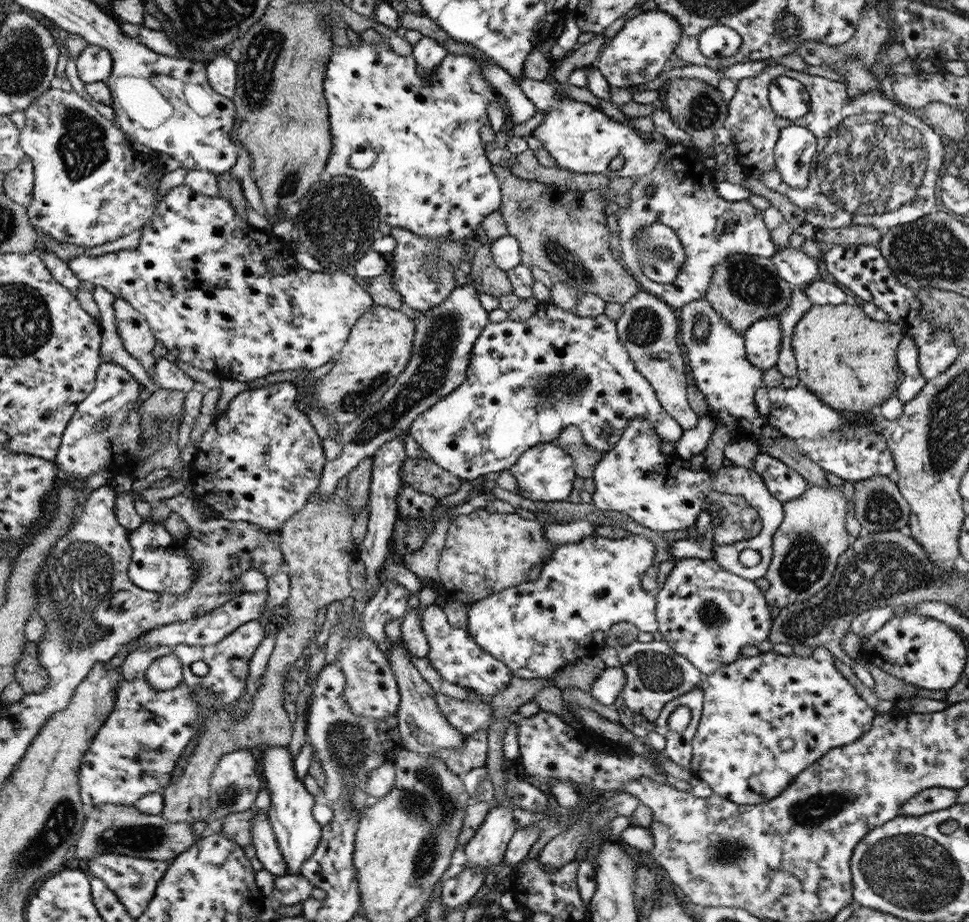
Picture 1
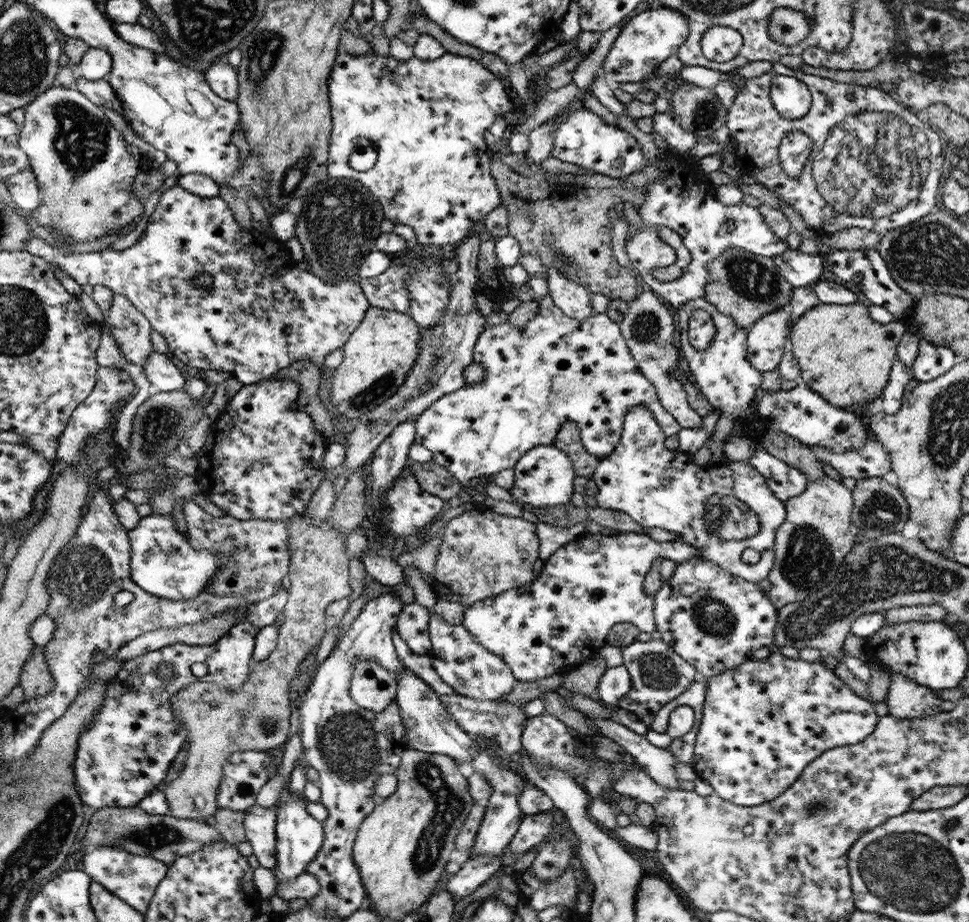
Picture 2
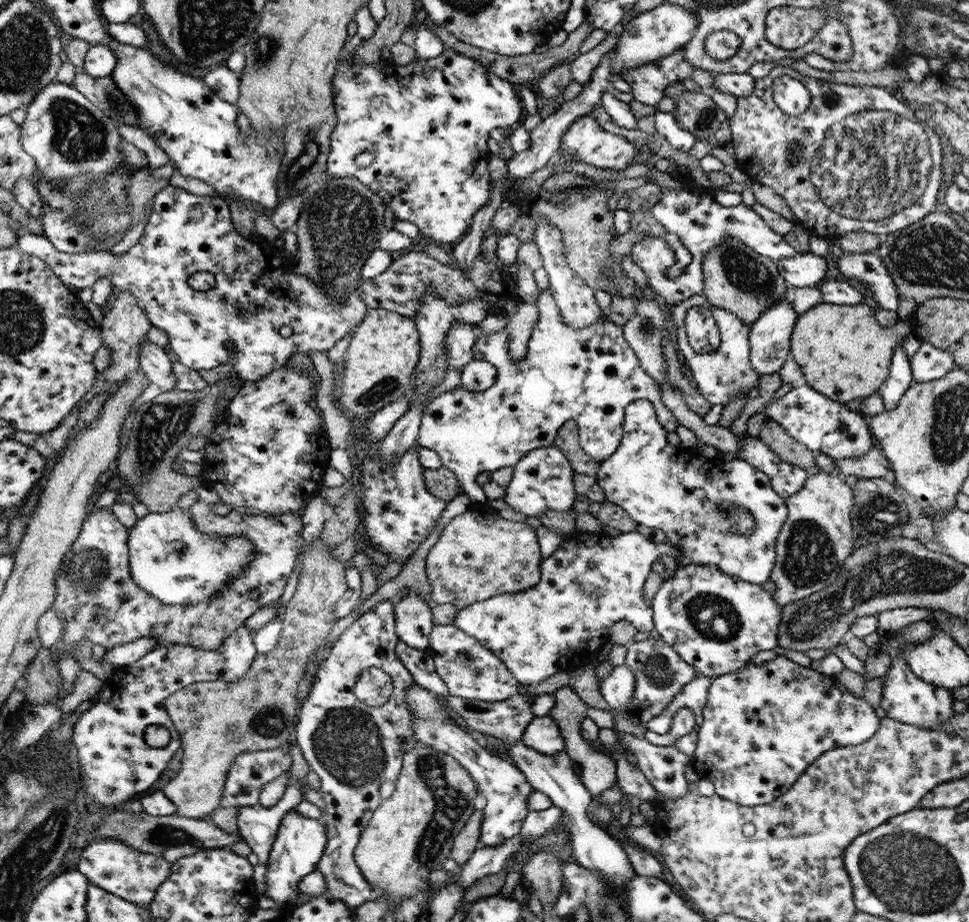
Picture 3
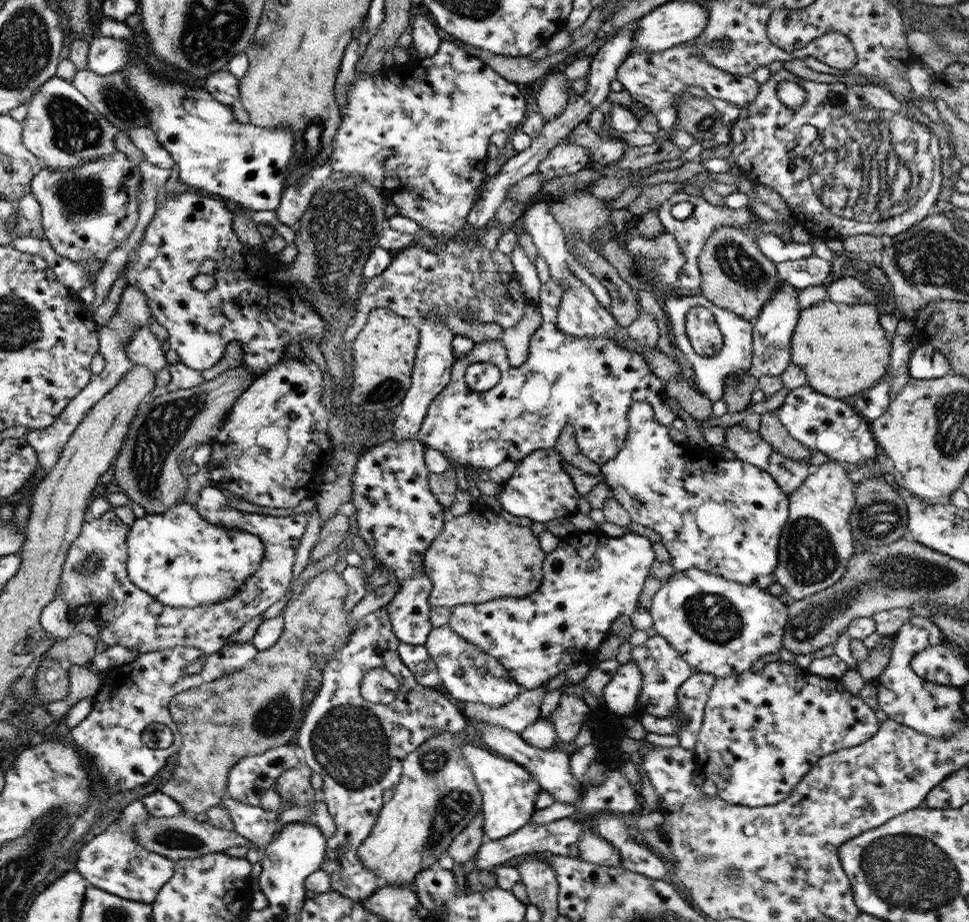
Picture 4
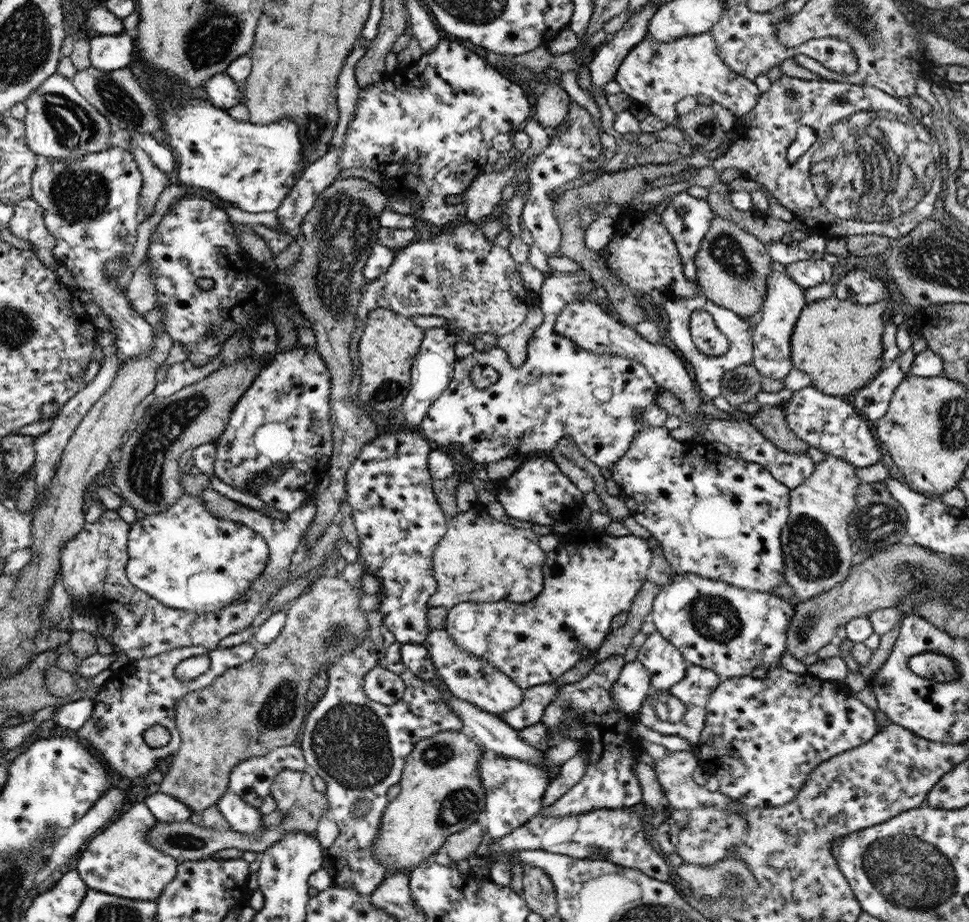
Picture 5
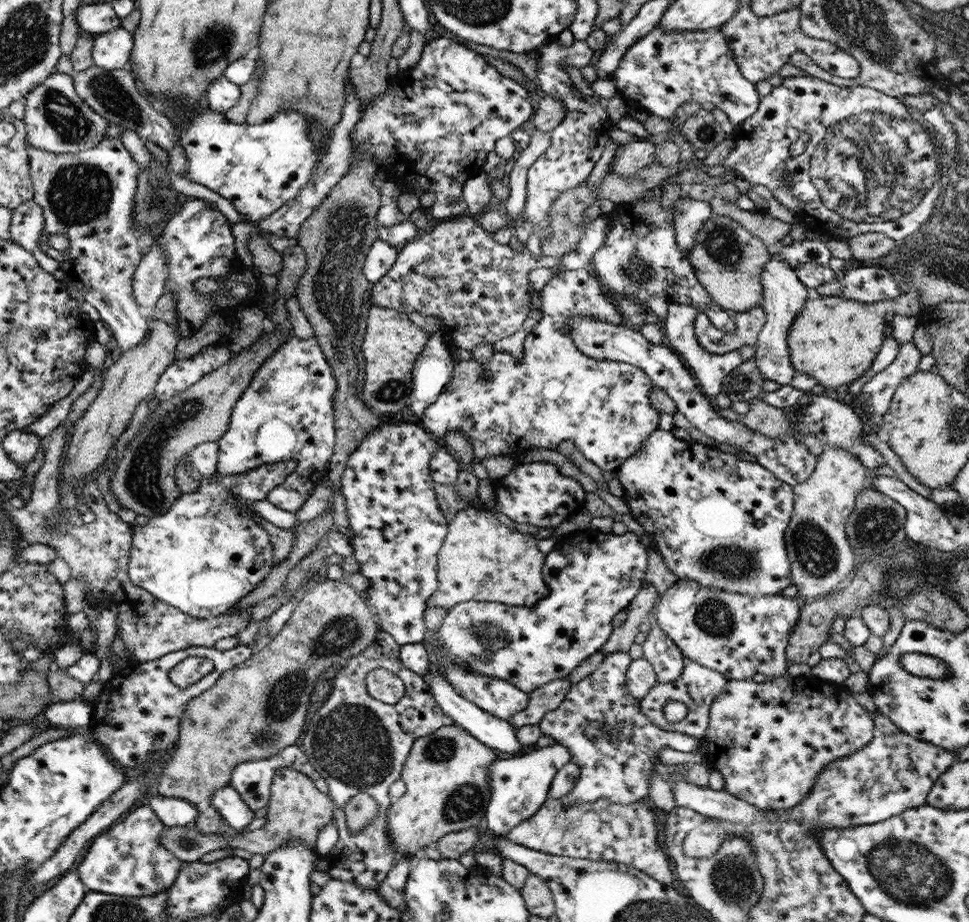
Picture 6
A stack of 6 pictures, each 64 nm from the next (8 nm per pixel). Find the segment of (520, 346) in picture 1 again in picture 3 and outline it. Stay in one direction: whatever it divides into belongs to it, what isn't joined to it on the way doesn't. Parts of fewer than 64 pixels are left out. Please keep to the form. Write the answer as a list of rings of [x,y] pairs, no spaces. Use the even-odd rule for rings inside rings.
[[[549,288],[540,292],[536,304],[539,310],[539,317],[538,321],[536,321],[536,325],[532,327],[532,334],[528,341],[526,355],[523,358],[520,358],[519,360],[511,358],[509,351],[510,333],[508,333],[508,329],[506,328],[501,329],[498,332],[494,332],[493,334],[480,335],[477,337],[472,349],[474,361],[484,360],[489,362],[492,366],[494,366],[494,368],[496,368],[496,371],[498,371],[498,374],[496,374],[496,381],[492,384],[492,386],[486,389],[486,391],[467,391],[464,387],[458,386],[458,388],[452,388],[452,390],[442,392],[442,394],[432,398],[428,403],[426,403],[426,405],[424,405],[422,422],[420,423],[420,428],[417,434],[417,444],[420,447],[430,448],[430,450],[438,452],[440,462],[444,464],[444,467],[448,468],[448,470],[452,470],[452,472],[456,474],[461,491],[468,496],[472,504],[487,504],[488,501],[482,487],[476,482],[476,476],[478,476],[478,474],[482,474],[483,472],[496,472],[496,470],[500,470],[506,466],[513,467],[522,457],[524,457],[524,455],[526,455],[526,453],[529,453],[531,450],[552,447],[556,440],[559,428],[562,428],[562,425],[566,424],[568,421],[574,421],[577,425],[579,443],[582,449],[584,449],[584,453],[588,454],[588,456],[592,457],[599,463],[610,458],[610,455],[614,454],[614,451],[618,448],[618,445],[620,445],[622,433],[624,433],[625,409],[631,402],[640,399],[649,400],[655,408],[658,422],[660,422],[667,432],[675,432],[676,426],[678,426],[676,416],[674,416],[674,414],[672,414],[666,406],[664,406],[664,402],[662,402],[662,394],[660,386],[658,386],[658,382],[646,374],[646,372],[641,368],[641,363],[638,361],[638,354],[636,354],[630,346],[628,346],[628,342],[626,342],[623,334],[623,327],[610,324],[600,326],[592,324],[589,329],[574,329],[572,327],[568,327],[568,325],[564,322],[564,319],[562,319],[559,309],[556,307],[554,298],[552,297],[552,292]]]

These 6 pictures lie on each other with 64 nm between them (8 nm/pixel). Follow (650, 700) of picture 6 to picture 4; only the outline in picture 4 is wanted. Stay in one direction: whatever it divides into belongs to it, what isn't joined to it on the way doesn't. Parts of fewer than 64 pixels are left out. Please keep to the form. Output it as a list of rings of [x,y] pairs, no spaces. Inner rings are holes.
[[[693,671],[690,678],[687,678],[686,682],[682,682],[682,684],[678,686],[678,692],[676,692],[677,704],[675,705],[675,712],[673,712],[673,714],[669,714],[669,716],[665,718],[644,714],[641,718],[638,718],[639,721],[648,733],[658,734],[660,736],[677,734],[679,747],[693,752],[703,724],[705,705],[707,704],[712,685],[714,685],[716,679],[717,677],[713,674],[708,674],[708,672]]]

